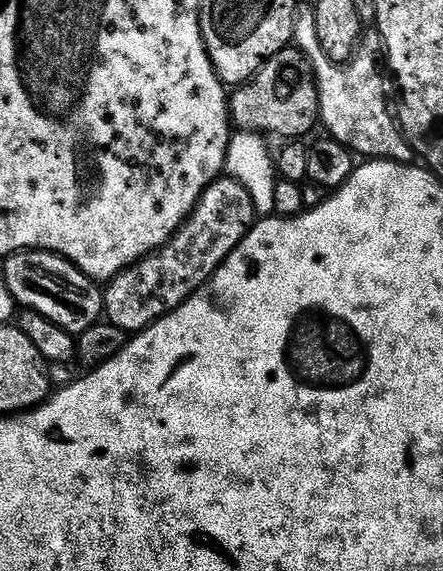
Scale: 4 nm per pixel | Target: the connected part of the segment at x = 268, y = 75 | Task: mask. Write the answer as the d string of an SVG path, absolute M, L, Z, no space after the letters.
M296 48L279 51L275 57L267 59L248 82L232 91L229 113L238 131L278 134L281 140L304 139L304 134L312 132L321 116L312 66Z

